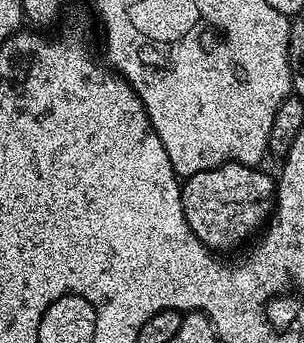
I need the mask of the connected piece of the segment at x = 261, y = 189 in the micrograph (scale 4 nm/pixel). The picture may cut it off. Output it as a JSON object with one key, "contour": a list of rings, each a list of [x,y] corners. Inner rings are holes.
{"contour":[[[223,163],[183,180],[180,200],[186,221],[213,252],[225,253],[243,239],[251,240],[267,224],[276,201],[276,179],[256,170],[246,163]]]}

